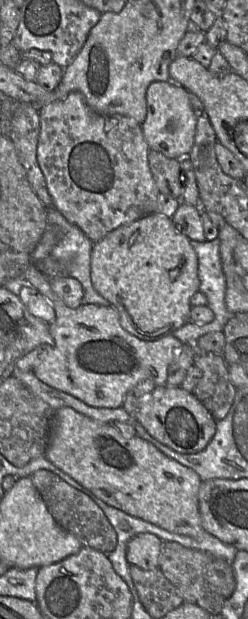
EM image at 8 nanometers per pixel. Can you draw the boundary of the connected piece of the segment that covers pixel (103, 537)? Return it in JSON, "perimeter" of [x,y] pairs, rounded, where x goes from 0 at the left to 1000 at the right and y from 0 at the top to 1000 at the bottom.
{"perimeter":[[[149,759],[117,772],[165,800],[222,842],[323,879],[435,895],[472,882],[472,861],[415,826],[339,796],[294,788],[198,759]]]}

